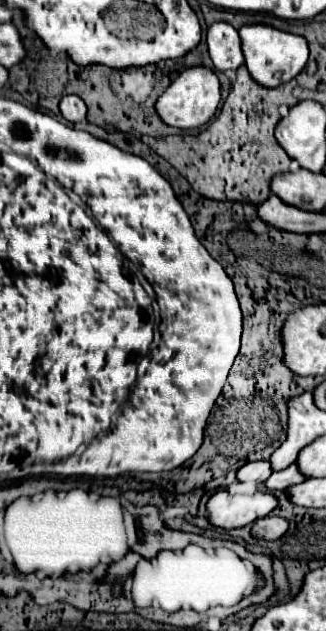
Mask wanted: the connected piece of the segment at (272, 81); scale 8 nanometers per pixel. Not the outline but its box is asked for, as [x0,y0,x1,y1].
[239,24,309,88]

